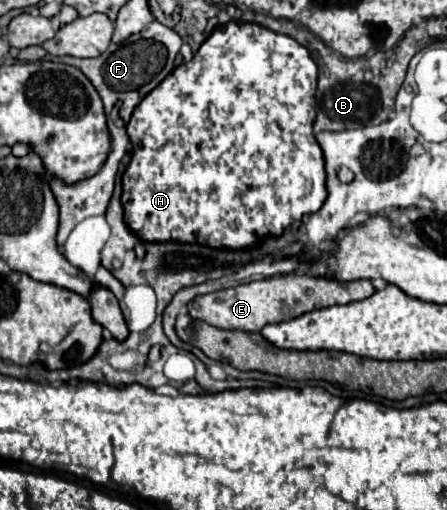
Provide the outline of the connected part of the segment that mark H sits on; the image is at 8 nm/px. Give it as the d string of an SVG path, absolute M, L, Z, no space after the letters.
M228 22L214 30L200 50L194 54L190 62L182 62L154 92L150 92L142 104L134 110L134 116L128 122L128 136L132 140L132 162L128 164L122 178L122 206L124 220L136 232L136 236L144 242L198 242L212 248L248 248L258 242L258 234L262 230L262 238L266 234L282 234L294 220L300 220L304 214L316 212L326 200L326 172L324 172L324 156L312 134L312 124L316 120L316 82L318 70L310 52L298 44L294 38L286 34L272 32L254 22Z

